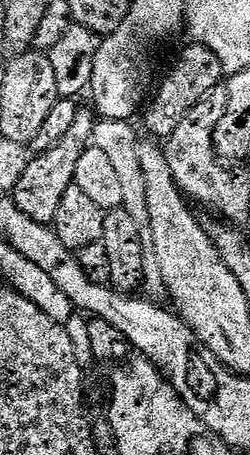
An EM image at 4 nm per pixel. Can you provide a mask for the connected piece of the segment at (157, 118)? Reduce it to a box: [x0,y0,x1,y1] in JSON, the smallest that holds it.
[141,42,225,138]

